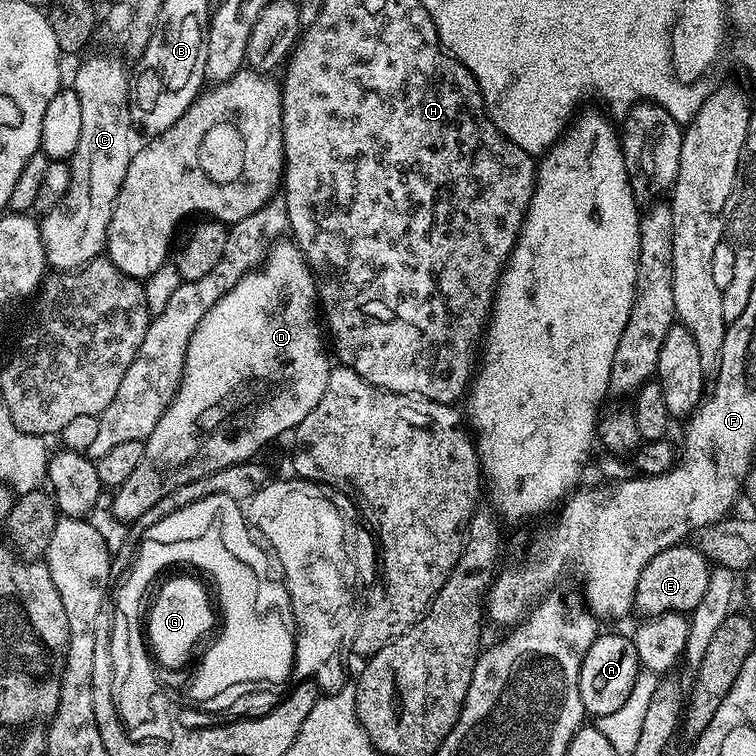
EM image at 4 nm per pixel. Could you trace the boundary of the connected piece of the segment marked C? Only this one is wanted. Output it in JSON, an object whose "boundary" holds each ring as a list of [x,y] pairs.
{"boundary":[[[90,57],[77,70],[74,87],[82,105],[82,134],[70,161],[70,186],[62,202],[43,213],[39,221],[45,261],[56,270],[82,268],[107,249],[118,190],[122,190],[122,178],[126,178],[126,170],[142,143],[142,133],[132,121],[130,110],[130,72],[120,61]]]}

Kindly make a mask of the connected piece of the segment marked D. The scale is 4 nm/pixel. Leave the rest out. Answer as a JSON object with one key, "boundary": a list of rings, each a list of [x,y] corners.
{"boundary":[[[288,238],[273,244],[259,267],[247,272],[225,296],[218,298],[218,302],[214,302],[214,306],[210,306],[210,310],[202,318],[202,322],[198,322],[184,355],[184,373],[180,388],[170,402],[170,406],[162,414],[162,418],[158,418],[158,426],[154,426],[154,430],[144,441],[144,460],[138,462],[134,474],[130,474],[130,478],[126,478],[126,482],[122,482],[122,486],[115,489],[113,496],[116,497],[112,500],[112,512],[118,519],[134,522],[138,518],[142,518],[142,514],[146,514],[146,510],[150,510],[150,506],[162,502],[162,498],[166,498],[166,494],[174,494],[174,490],[178,490],[178,486],[186,486],[186,482],[194,482],[198,478],[206,478],[212,472],[226,470],[226,466],[249,463],[253,458],[259,457],[256,455],[271,440],[278,439],[283,432],[291,433],[295,430],[302,422],[302,418],[306,418],[306,414],[310,414],[310,410],[314,410],[314,406],[318,406],[318,402],[322,402],[322,394],[326,394],[326,382],[330,382],[334,364],[330,359],[329,349],[328,352],[324,349],[326,332],[322,327],[322,312],[318,307],[318,281],[312,275],[312,270],[303,253],[300,252],[299,245],[291,239],[286,239]]]}

